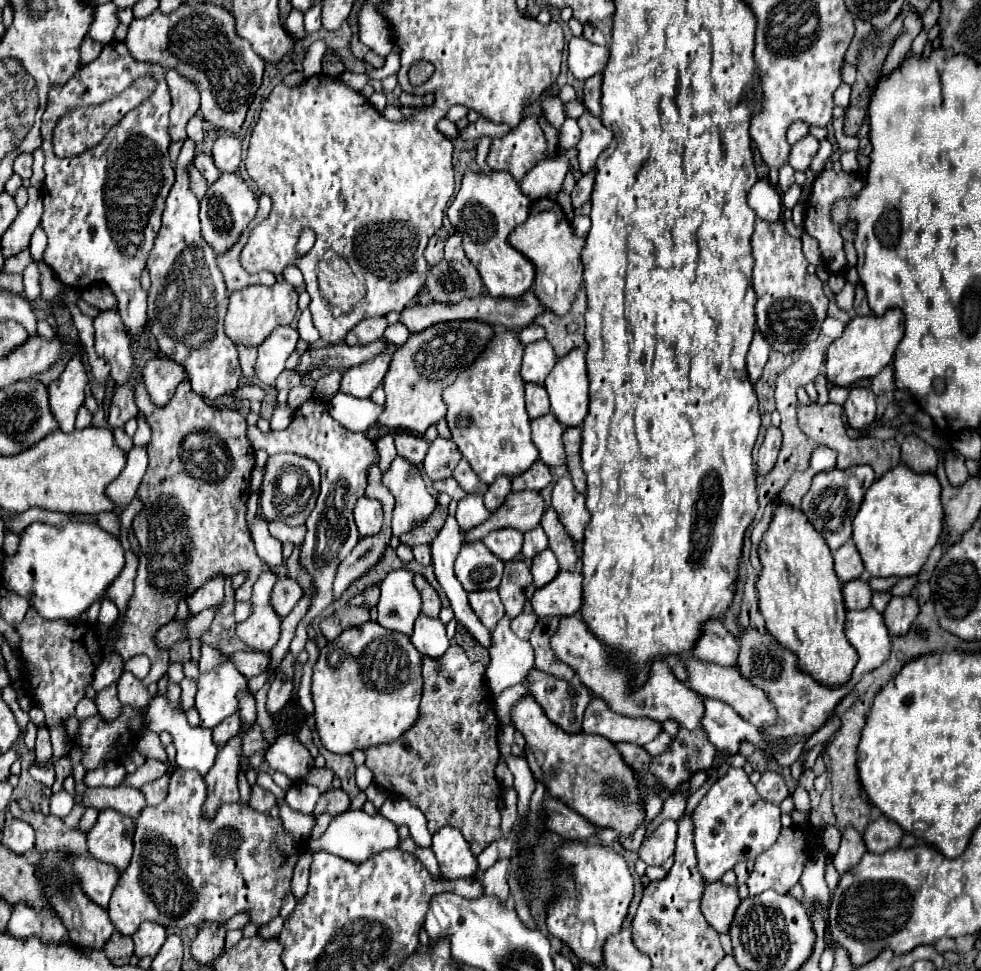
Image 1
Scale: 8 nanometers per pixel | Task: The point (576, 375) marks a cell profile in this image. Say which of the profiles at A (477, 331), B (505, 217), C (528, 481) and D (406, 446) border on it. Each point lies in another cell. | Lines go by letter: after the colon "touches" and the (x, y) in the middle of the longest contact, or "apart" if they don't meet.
A: apart
B: apart
C: apart
D: apart

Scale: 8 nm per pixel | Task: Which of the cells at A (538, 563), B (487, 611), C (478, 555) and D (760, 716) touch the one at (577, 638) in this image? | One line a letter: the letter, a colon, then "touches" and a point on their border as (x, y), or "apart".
A: apart
B: apart
C: apart
D: touches (693, 690)

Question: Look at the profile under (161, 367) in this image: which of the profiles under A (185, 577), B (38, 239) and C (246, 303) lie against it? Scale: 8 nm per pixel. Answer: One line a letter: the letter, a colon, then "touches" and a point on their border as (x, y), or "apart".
A: touches (149, 396)
B: apart
C: apart

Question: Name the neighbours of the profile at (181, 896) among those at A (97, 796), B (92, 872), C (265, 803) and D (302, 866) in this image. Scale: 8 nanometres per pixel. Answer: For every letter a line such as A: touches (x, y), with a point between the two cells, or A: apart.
A: touches (140, 811)
B: touches (113, 890)
C: touches (257, 810)
D: touches (294, 867)

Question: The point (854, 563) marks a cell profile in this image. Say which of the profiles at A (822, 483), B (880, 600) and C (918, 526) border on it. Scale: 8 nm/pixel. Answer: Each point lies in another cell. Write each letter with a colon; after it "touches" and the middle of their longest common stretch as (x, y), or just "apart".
A: touches (841, 546)
B: apart
C: touches (859, 555)

